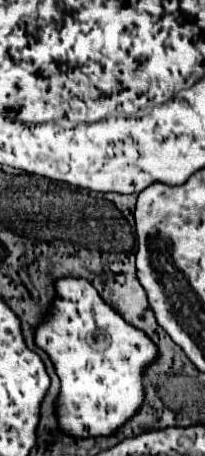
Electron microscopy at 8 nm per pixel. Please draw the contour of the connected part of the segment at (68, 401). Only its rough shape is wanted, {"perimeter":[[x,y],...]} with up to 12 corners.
{"perimeter":[[57,278],[35,330],[59,430],[113,436],[155,342],[89,280]]}

